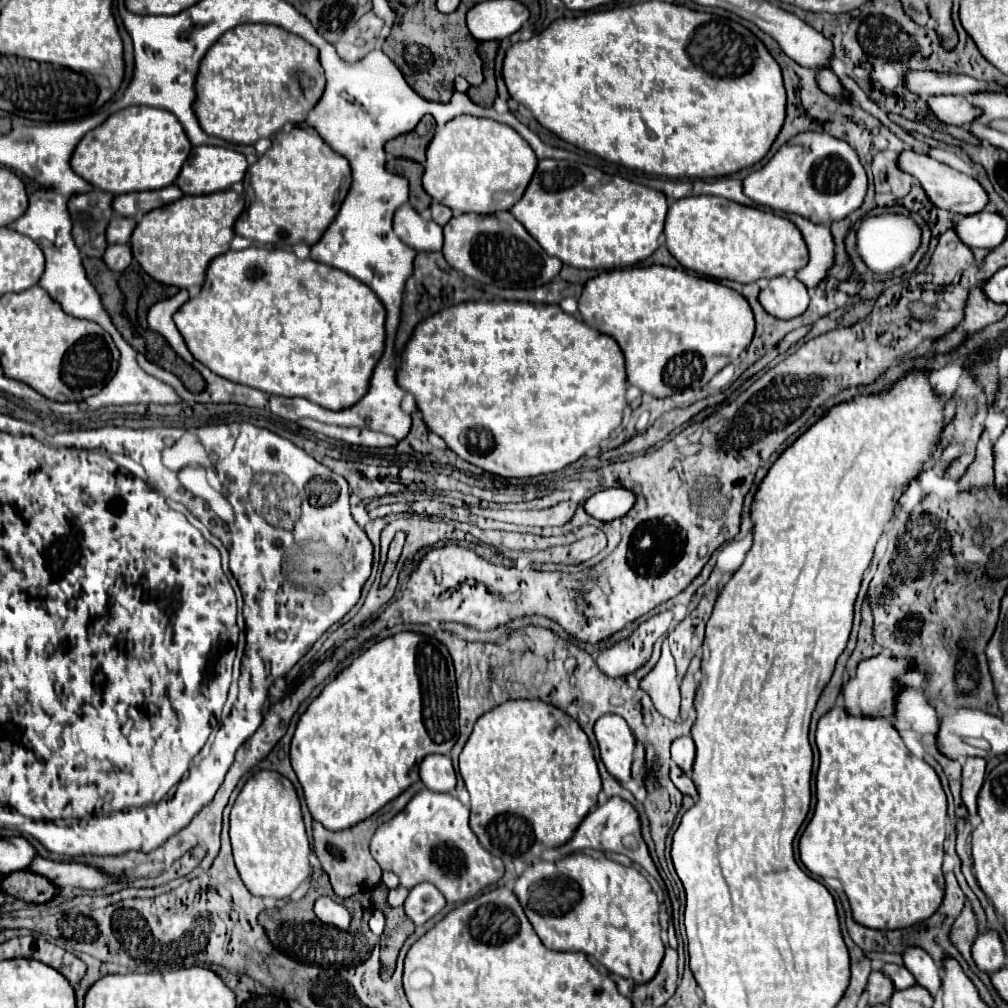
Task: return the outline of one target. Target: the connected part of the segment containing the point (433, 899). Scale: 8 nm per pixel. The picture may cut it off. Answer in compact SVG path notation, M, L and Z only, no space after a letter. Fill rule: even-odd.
M419 883L409 891L409 897L403 903L403 909L407 917L415 925L423 925L433 915L437 915L445 907L445 897L439 889L435 889L431 883Z

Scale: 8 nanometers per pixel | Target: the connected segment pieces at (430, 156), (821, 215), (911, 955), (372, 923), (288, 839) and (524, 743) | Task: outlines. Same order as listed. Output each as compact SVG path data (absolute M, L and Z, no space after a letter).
M461 115L437 129L427 145L423 189L457 213L487 215L511 209L525 193L535 167L535 153L515 129L493 119Z
M799 133L759 169L745 177L743 193L759 205L797 213L813 223L829 225L861 207L867 191L867 175L857 153L841 139L827 133Z
M907 947L907 951L903 951L903 963L913 973L919 985L923 985L931 995L939 993L941 989L939 967L931 959L931 955L927 955L927 951L923 951L921 947Z
M373 911L369 920L369 928L375 935L382 935L385 929L385 915L381 911Z
M257 771L243 785L231 809L231 845L245 887L259 897L285 899L309 877L309 839L293 783L277 771Z
M509 699L505 703L501 703L499 707L487 711L487 715L483 715L483 719L477 719L471 737L467 739L461 755L459 755L459 773L467 785L467 791L471 795L471 829L477 835L479 843L493 855L501 857L503 861L513 861L513 859L521 859L525 863L531 863L535 859L541 857L541 853L549 847L561 847L565 845L571 835L575 833L575 829L579 827L579 823L585 819L585 815L597 805L597 795L601 791L601 775L597 769L597 761L591 753L589 747L589 739L583 733L583 729L579 727L579 723L567 715L565 711L557 709L551 703L545 703L541 699Z

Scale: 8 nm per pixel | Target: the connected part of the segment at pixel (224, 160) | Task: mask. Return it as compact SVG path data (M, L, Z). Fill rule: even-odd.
M199 145L191 149L187 163L175 179L175 185L185 195L205 195L223 191L241 181L245 171L247 161L241 153L225 147Z

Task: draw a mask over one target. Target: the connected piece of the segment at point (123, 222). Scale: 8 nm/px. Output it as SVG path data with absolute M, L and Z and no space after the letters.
M113 215L107 227L107 243L129 243L129 237L135 229L135 219Z

